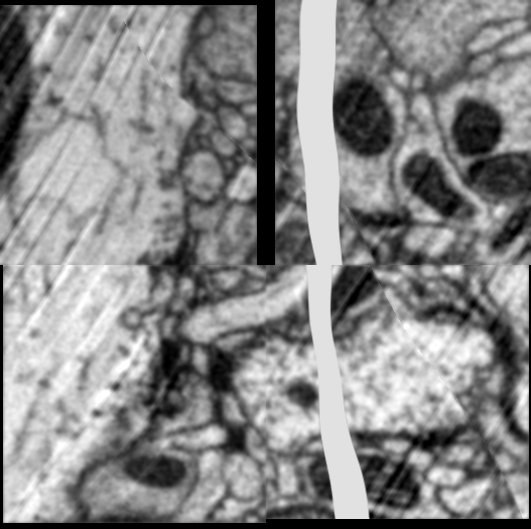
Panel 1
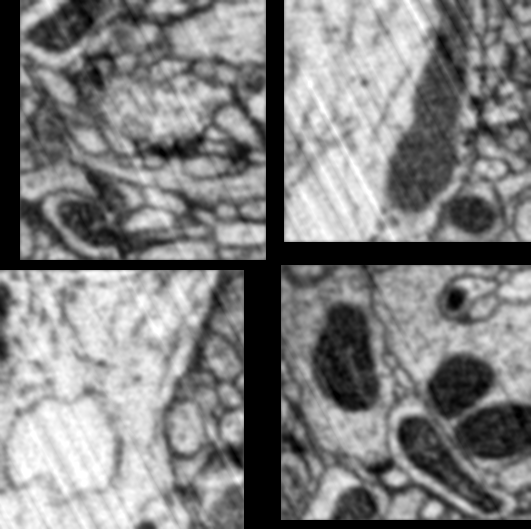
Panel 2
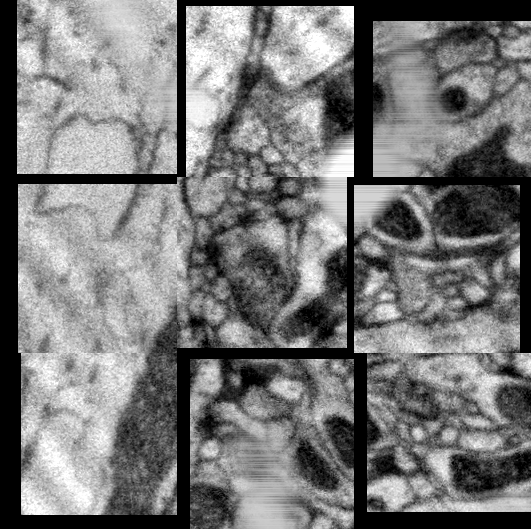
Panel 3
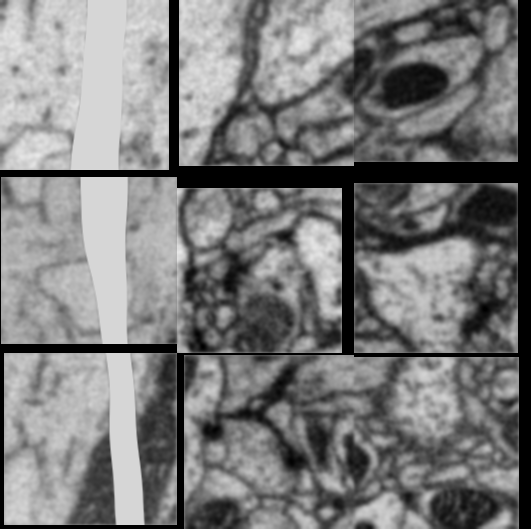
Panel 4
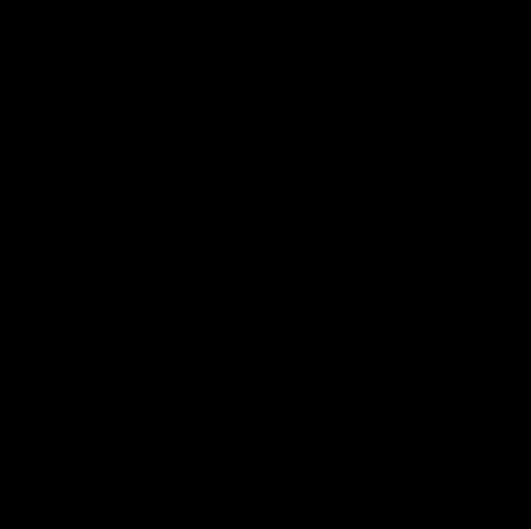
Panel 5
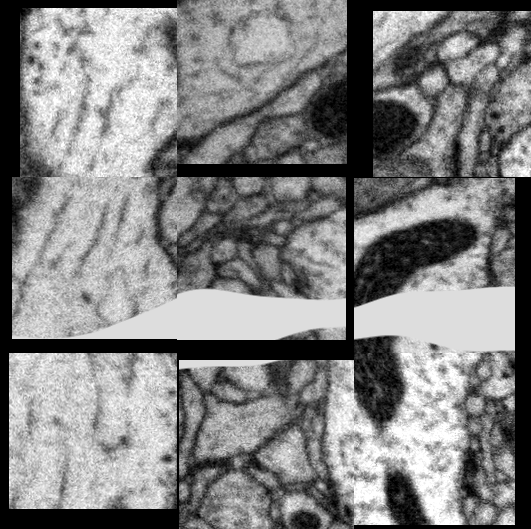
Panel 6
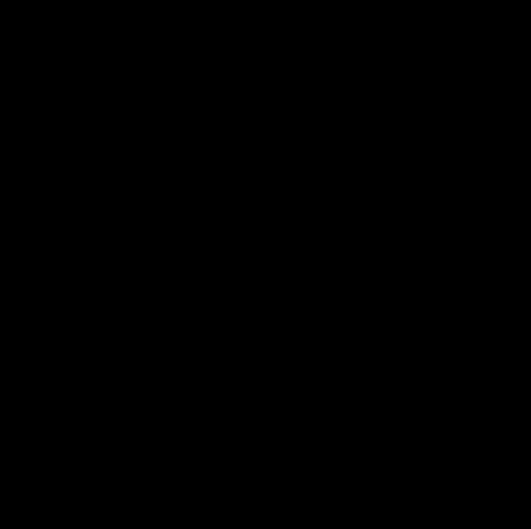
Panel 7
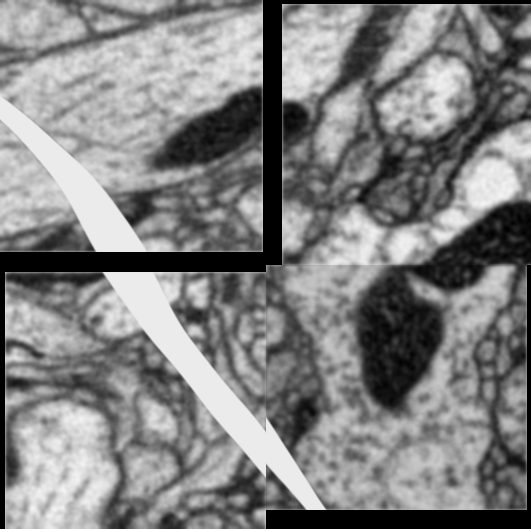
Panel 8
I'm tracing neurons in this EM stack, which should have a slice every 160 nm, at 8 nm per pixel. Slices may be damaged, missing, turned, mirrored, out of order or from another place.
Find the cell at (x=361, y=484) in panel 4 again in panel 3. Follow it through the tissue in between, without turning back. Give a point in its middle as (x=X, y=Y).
(x=331, y=266)

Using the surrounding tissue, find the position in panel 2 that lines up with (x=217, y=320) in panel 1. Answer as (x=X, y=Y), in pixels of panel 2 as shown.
(x=519, y=44)

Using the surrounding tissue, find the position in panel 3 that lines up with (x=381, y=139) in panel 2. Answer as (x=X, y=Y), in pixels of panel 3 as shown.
(x=109, y=394)

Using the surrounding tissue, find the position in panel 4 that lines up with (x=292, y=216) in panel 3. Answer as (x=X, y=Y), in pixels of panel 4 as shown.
(x=301, y=232)

